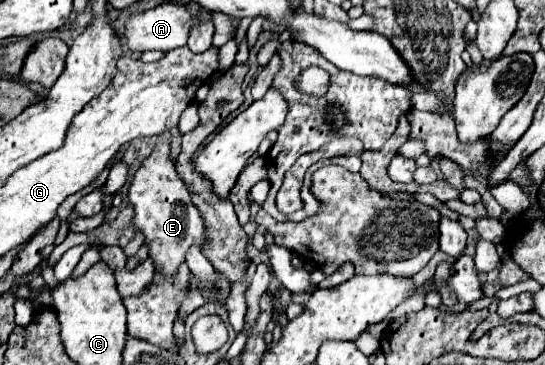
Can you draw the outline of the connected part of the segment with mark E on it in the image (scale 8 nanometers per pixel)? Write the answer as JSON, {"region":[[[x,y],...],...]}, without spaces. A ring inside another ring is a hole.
{"region":[[[157,138],[153,154],[141,162],[127,192],[129,206],[133,210],[131,224],[145,236],[145,246],[149,248],[155,274],[163,276],[175,276],[179,266],[185,262],[187,250],[191,246],[203,250],[207,242],[205,222],[199,214],[199,208],[195,208],[195,204],[191,202],[191,192],[187,190],[187,184],[181,180],[175,164],[169,158],[169,148],[171,144],[167,138]]]}

